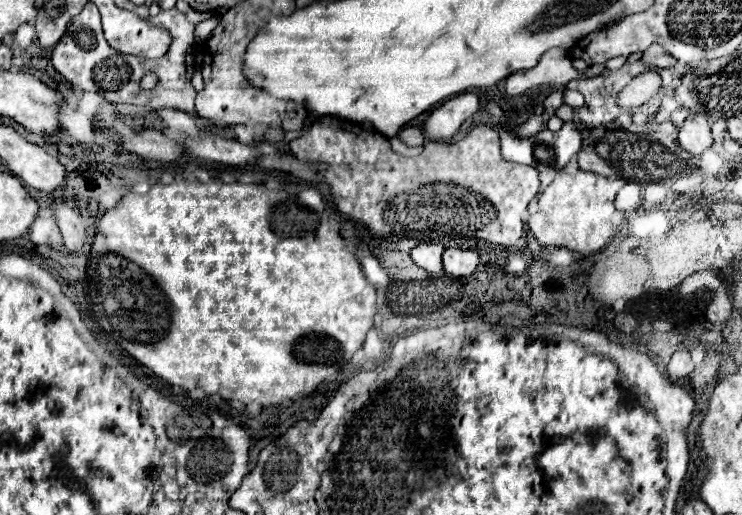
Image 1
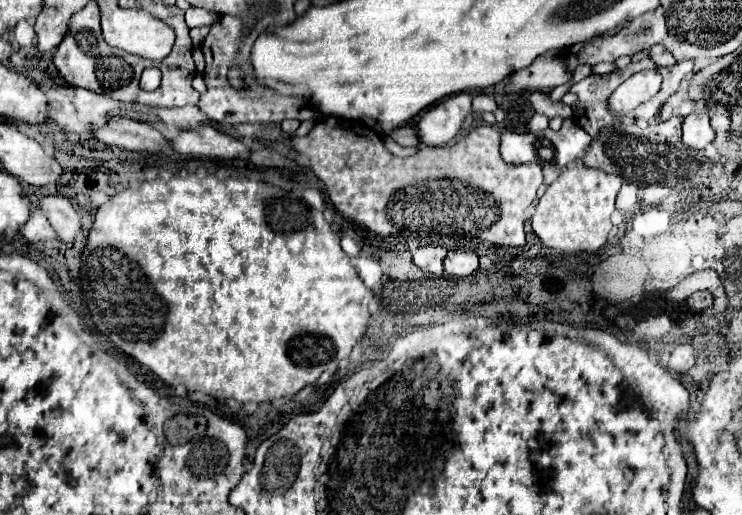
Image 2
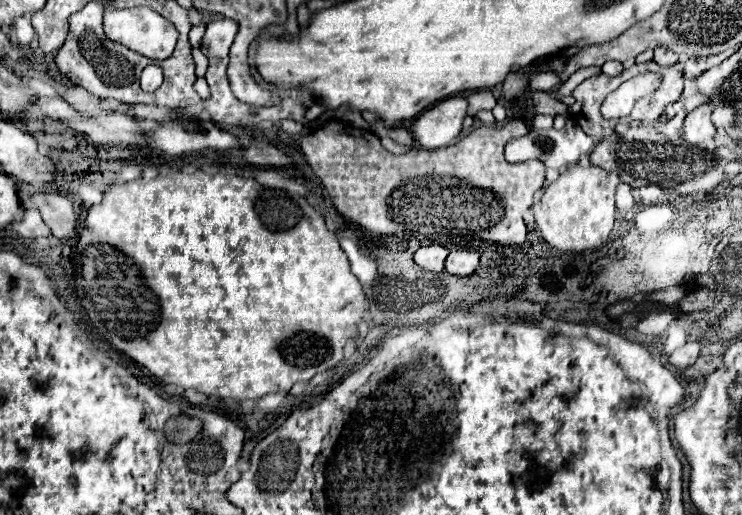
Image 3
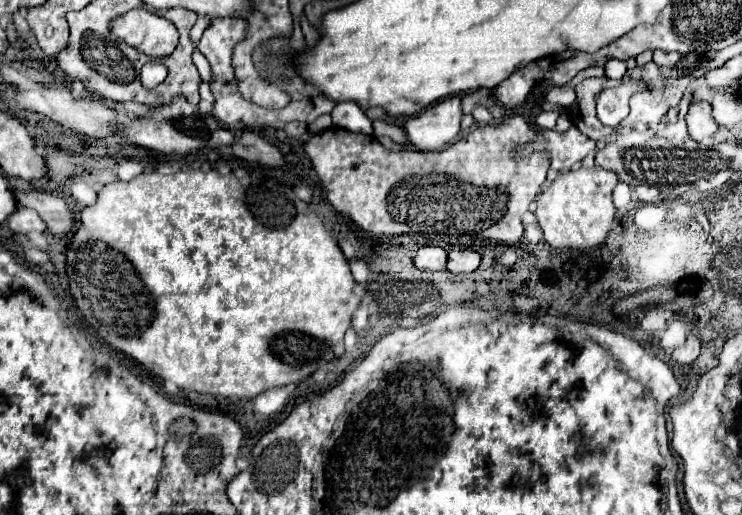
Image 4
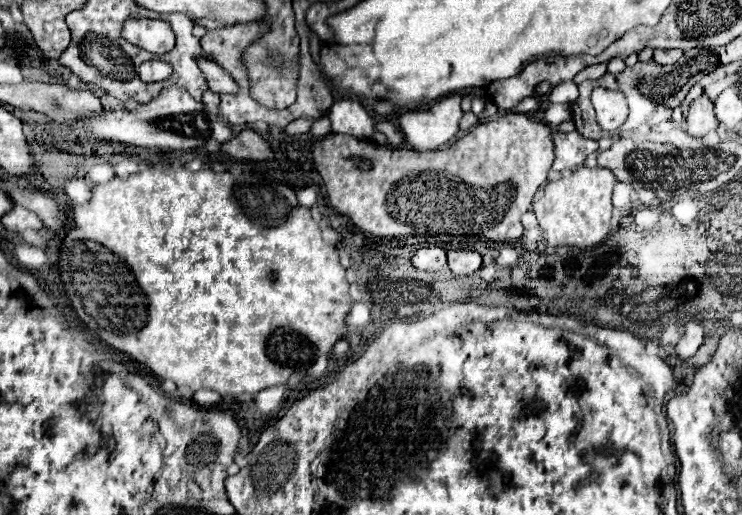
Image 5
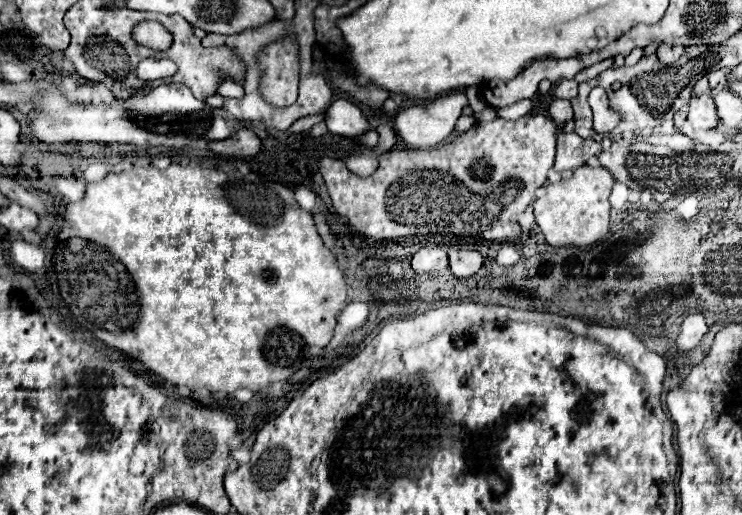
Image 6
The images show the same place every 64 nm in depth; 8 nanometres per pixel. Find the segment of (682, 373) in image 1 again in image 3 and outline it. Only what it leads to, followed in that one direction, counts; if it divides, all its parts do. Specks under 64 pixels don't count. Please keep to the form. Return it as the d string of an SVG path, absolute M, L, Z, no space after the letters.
M688 342L688 344L684 344L682 348L678 348L678 350L672 352L670 364L676 366L676 368L680 368L680 370L684 370L684 368L688 368L688 366L692 366L692 364L696 362L698 352L700 352L698 342Z

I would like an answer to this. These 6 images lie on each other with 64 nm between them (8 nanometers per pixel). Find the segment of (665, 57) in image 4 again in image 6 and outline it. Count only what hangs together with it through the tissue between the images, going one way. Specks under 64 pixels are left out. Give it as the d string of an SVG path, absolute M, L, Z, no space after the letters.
M658 46L658 50L656 50L656 56L658 56L658 60L662 62L662 64L672 64L672 62L676 62L680 56L684 54L684 46Z

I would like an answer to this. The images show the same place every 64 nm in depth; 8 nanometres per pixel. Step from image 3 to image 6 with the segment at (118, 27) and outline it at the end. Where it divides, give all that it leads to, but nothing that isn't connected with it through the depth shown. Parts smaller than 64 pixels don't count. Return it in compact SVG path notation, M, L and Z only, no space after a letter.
M140 22L132 30L132 38L150 50L168 50L172 34L160 22Z

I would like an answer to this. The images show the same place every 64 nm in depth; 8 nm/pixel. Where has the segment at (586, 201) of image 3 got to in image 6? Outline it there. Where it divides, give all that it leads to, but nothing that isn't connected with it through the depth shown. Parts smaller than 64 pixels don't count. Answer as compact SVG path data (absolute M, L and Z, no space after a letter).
M582 166L566 180L546 186L546 194L534 202L536 224L542 228L550 246L590 246L610 230L610 190L614 178L606 168Z

